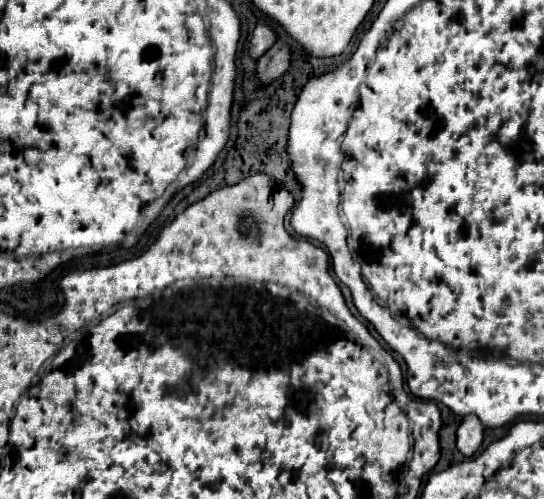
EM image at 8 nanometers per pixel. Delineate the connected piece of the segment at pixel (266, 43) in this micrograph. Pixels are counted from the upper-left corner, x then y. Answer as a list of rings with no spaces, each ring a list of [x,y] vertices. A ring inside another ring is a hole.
[[[266,23],[256,25],[254,37],[252,37],[252,41],[250,41],[250,45],[252,45],[252,57],[254,57],[254,59],[262,57],[264,51],[268,51],[268,47],[272,47],[272,45],[276,43],[276,37],[278,37],[278,35],[276,35],[276,31],[274,31],[270,25],[266,25]]]

